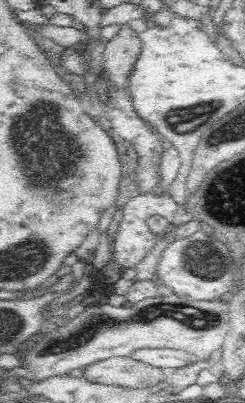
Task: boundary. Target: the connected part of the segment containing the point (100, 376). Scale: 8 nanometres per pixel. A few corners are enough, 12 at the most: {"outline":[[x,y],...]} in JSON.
{"outline":[[129,357],[100,360],[83,368],[92,382],[152,386],[154,368]]}

